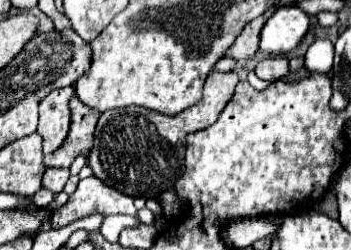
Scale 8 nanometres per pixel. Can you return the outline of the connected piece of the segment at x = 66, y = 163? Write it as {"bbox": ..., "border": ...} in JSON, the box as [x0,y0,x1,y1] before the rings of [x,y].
{"bbox":[44,96,100,168],"border":[[[72,96],[70,100],[70,110],[72,110],[70,134],[56,152],[44,156],[46,168],[70,168],[76,156],[86,156],[92,148],[94,128],[100,118],[100,112],[78,102],[76,96]]]}

